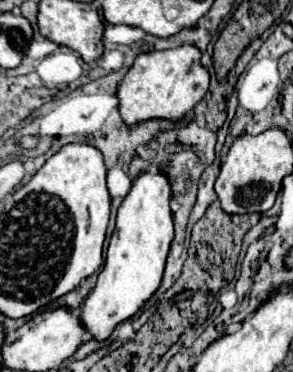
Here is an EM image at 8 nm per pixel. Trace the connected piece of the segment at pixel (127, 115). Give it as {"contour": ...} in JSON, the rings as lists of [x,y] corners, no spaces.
{"contour":[[[182,45],[166,51],[142,53],[116,87],[120,117],[126,127],[134,127],[150,119],[180,121],[198,101],[204,99],[210,83],[208,71],[200,65],[202,53],[196,47]]]}

